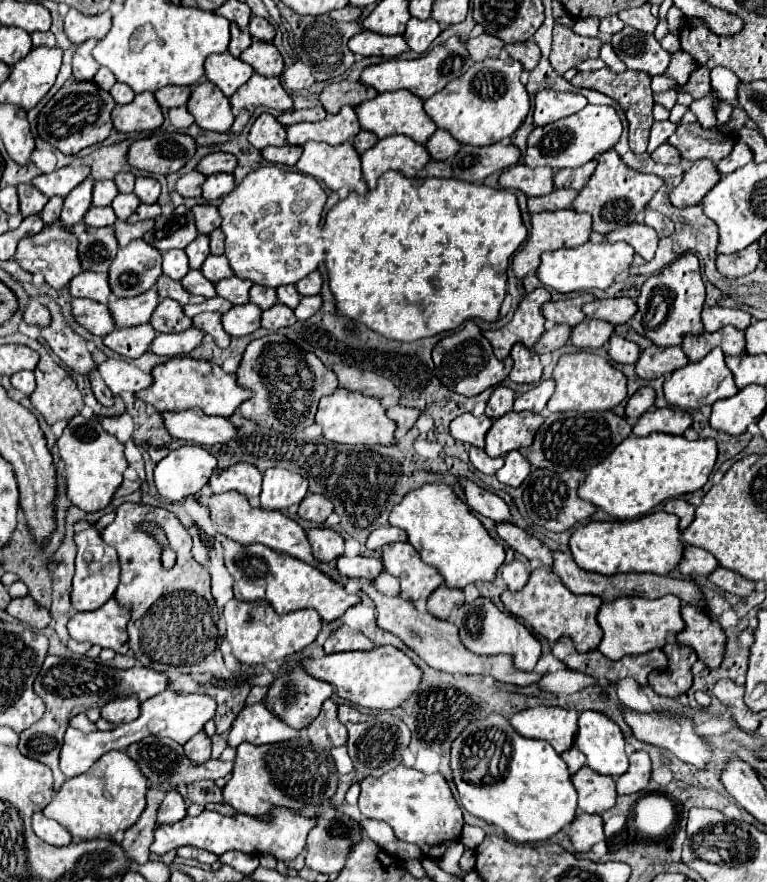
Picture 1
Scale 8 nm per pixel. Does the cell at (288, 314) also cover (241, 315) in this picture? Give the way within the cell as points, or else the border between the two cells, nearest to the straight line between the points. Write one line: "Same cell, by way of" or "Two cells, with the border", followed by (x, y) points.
Two cells, with the border (261, 327), (260, 321), (262, 311)

